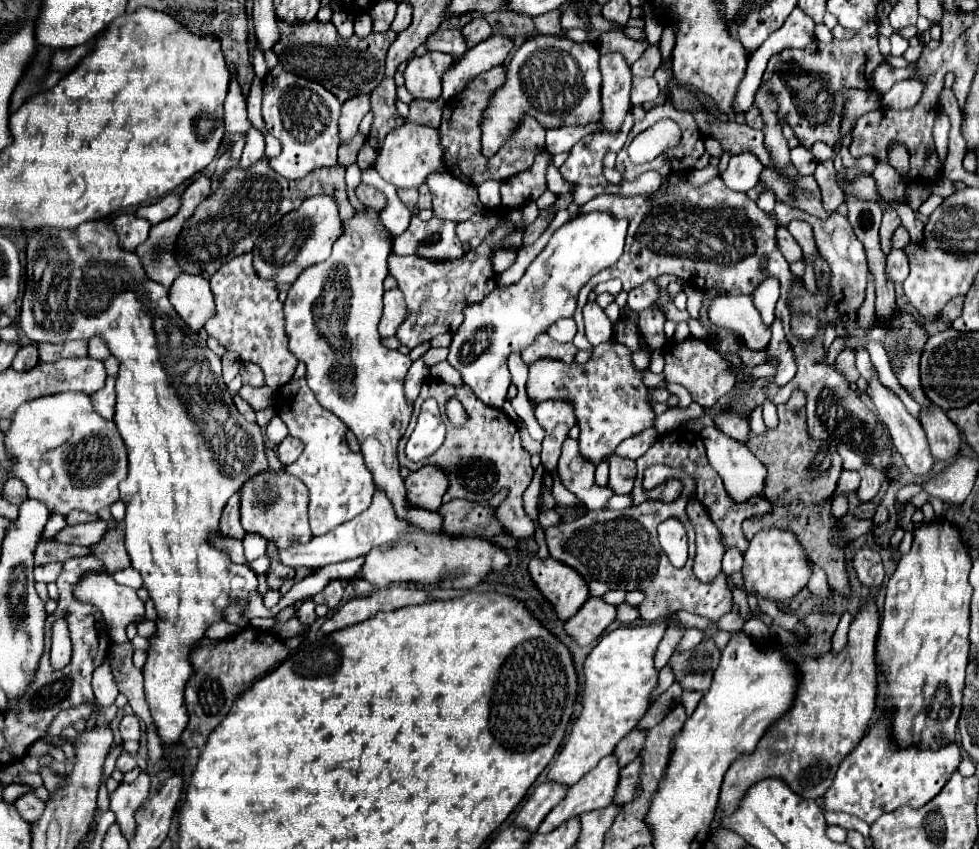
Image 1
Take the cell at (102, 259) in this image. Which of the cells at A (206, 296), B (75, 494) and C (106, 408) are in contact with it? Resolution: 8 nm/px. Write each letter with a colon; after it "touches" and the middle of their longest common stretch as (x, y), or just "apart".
A: touches (178, 313)
B: touches (126, 457)
C: touches (115, 398)

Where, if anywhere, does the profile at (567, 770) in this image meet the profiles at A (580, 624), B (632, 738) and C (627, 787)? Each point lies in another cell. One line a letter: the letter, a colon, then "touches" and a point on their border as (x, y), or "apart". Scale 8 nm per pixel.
A: touches (603, 634)
B: touches (621, 739)
C: apart

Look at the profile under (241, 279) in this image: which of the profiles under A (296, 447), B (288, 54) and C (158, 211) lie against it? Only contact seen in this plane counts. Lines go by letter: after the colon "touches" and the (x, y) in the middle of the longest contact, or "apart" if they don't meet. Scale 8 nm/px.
A: apart
B: apart
C: apart

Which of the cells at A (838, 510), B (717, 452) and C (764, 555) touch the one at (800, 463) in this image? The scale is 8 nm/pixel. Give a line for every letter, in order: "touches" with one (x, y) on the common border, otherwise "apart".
A: touches (830, 510)
B: touches (764, 465)
C: touches (789, 532)

